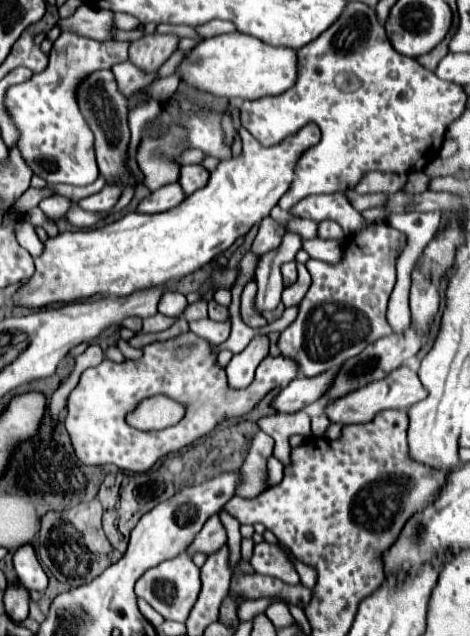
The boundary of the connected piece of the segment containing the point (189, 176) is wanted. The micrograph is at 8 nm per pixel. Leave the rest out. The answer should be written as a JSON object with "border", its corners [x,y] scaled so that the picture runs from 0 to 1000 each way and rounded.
{"border":[[[423,258],[411,261],[385,261],[385,274],[381,274],[381,289],[389,296],[389,302],[402,308],[415,299],[423,299],[432,289],[440,289],[445,283],[445,270],[432,267]]]}

